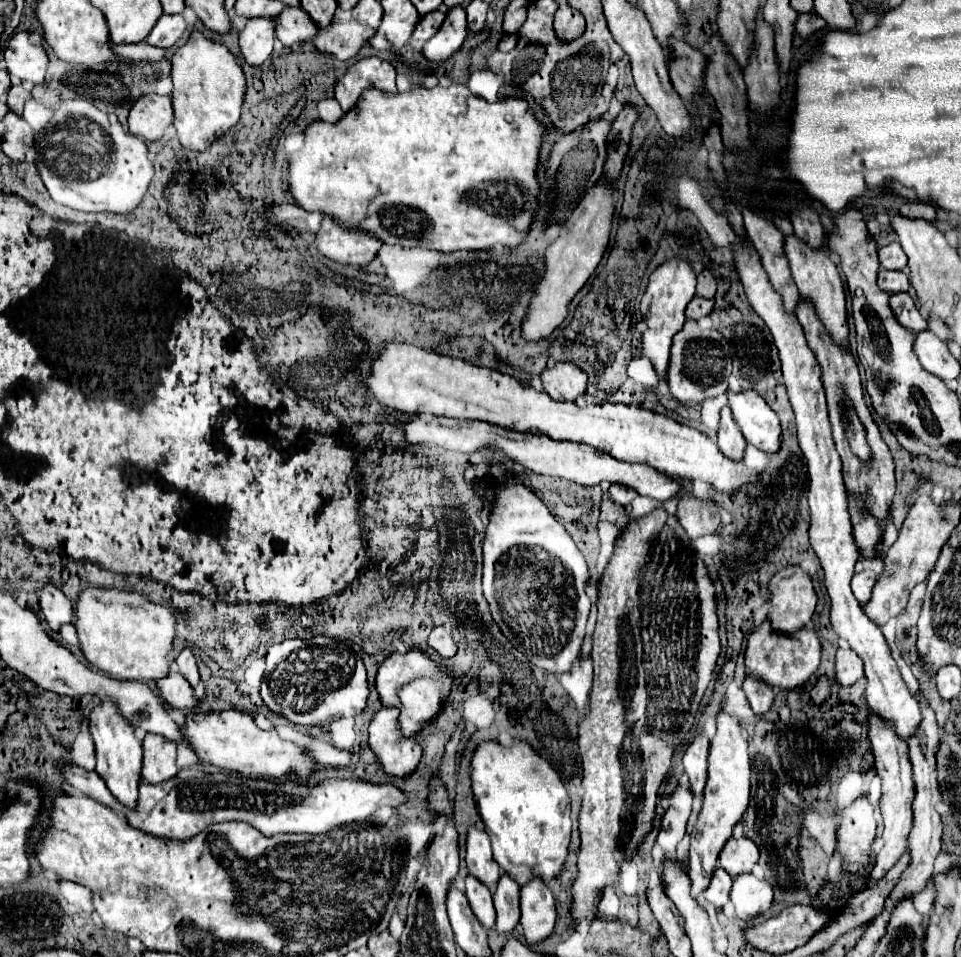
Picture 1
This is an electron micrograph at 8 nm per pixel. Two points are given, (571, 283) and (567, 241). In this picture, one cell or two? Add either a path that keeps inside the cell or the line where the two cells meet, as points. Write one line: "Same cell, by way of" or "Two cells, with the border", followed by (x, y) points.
Same cell, by way of (574, 276)

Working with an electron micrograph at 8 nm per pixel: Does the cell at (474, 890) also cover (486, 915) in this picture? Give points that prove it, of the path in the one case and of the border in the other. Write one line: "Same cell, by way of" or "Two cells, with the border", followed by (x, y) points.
Same cell, by way of (478, 902)

